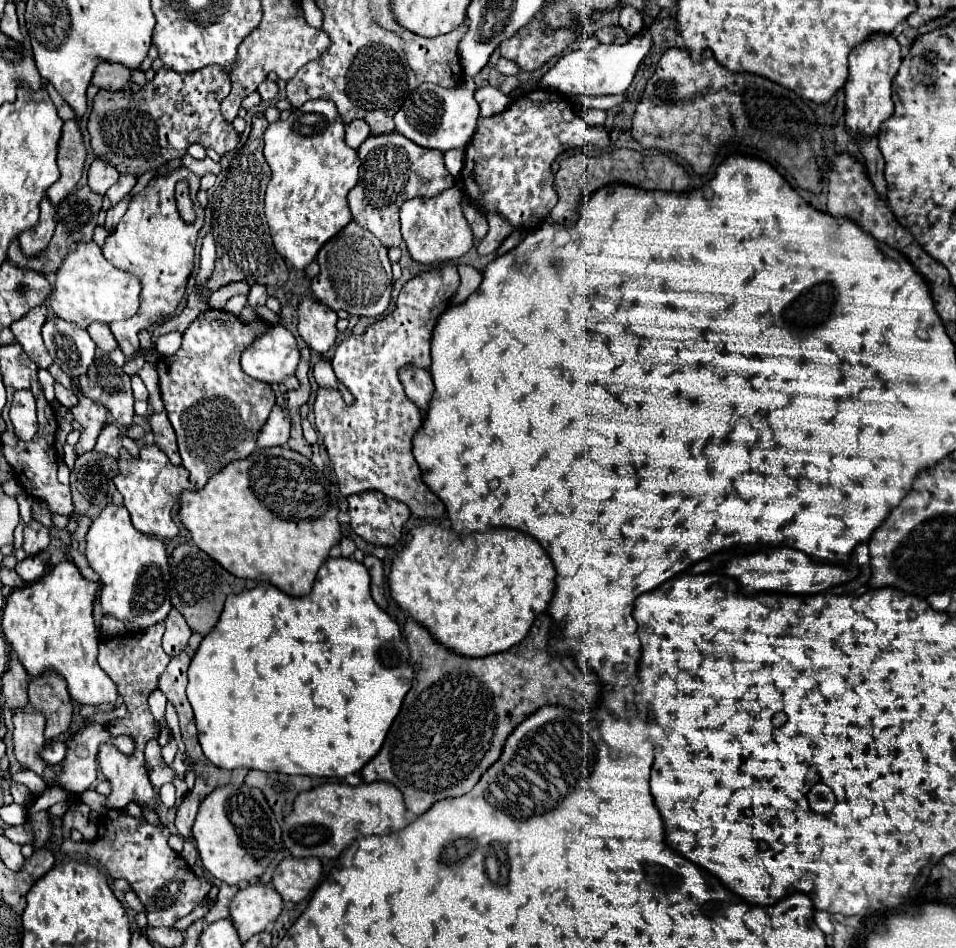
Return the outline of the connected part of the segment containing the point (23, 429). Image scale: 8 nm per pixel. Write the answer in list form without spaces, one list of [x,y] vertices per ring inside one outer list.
[[[20,390],[18,394],[14,394],[10,418],[16,428],[16,434],[22,440],[30,440],[36,432],[36,402],[28,390]]]

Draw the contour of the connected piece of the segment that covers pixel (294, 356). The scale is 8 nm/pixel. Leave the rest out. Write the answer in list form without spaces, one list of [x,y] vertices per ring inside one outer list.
[[[280,324],[270,326],[264,336],[256,338],[240,360],[248,376],[270,386],[282,384],[288,376],[294,376],[298,362],[300,352],[296,348],[296,338]]]

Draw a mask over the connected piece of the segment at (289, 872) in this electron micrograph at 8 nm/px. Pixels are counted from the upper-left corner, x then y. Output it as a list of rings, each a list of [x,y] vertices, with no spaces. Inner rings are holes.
[[[288,856],[276,866],[272,884],[284,900],[300,902],[314,892],[314,888],[320,884],[320,878],[322,878],[322,862],[318,858]]]

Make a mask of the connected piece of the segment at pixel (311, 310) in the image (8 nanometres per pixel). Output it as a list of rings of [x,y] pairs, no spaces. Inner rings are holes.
[[[300,298],[298,334],[310,346],[310,350],[322,356],[330,352],[338,336],[336,322],[338,322],[338,314],[328,306],[322,306],[312,298]]]

